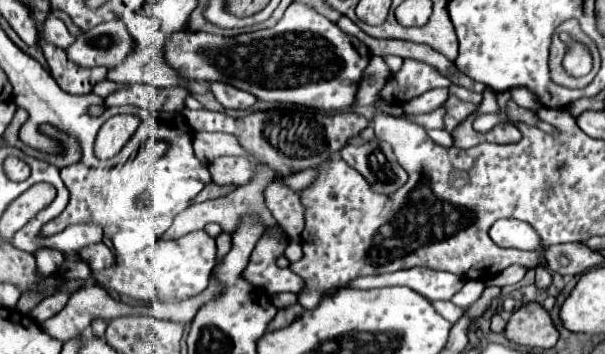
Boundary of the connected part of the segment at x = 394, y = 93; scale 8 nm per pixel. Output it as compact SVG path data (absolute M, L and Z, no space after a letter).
M404 59L400 71L386 77L386 83L380 89L378 97L384 103L388 101L390 105L404 105L434 87L450 87L450 79L446 79L436 71L436 67L428 63Z

